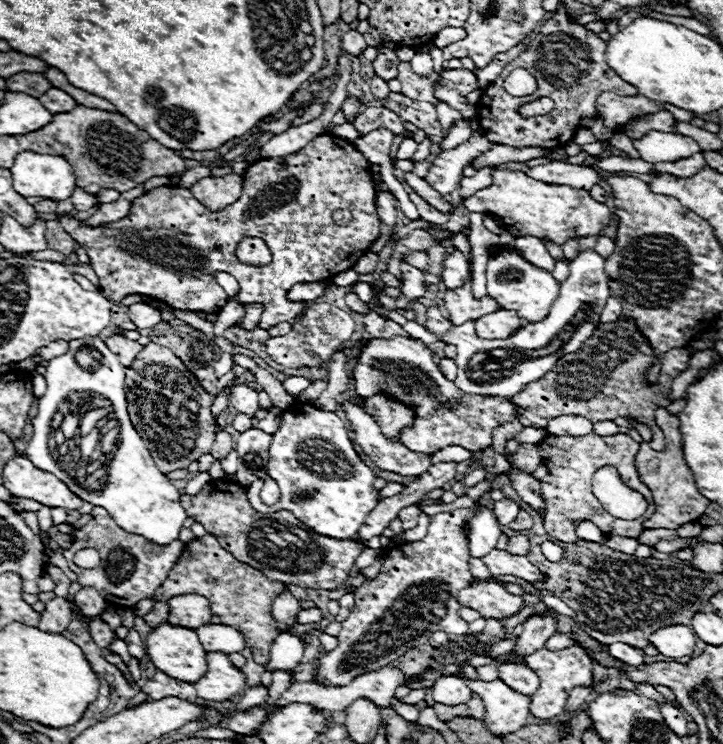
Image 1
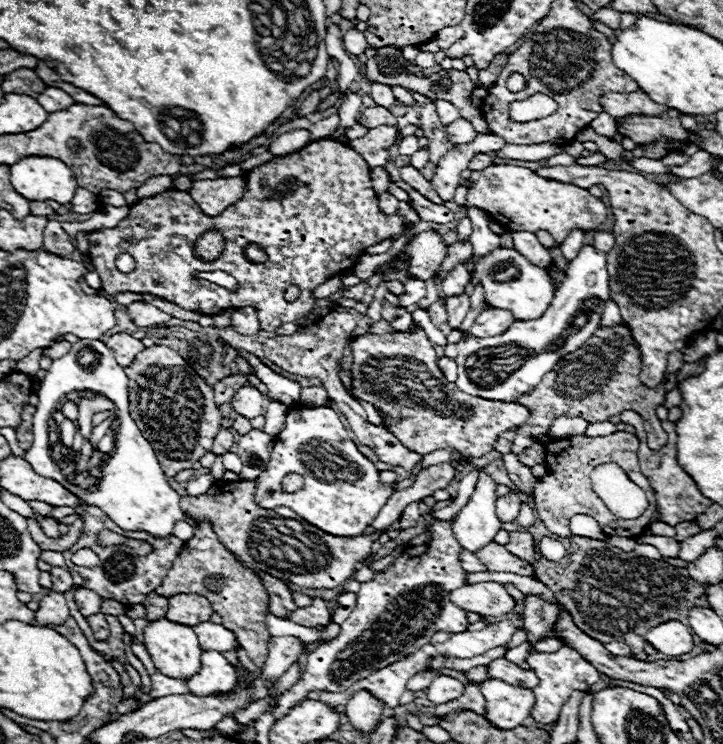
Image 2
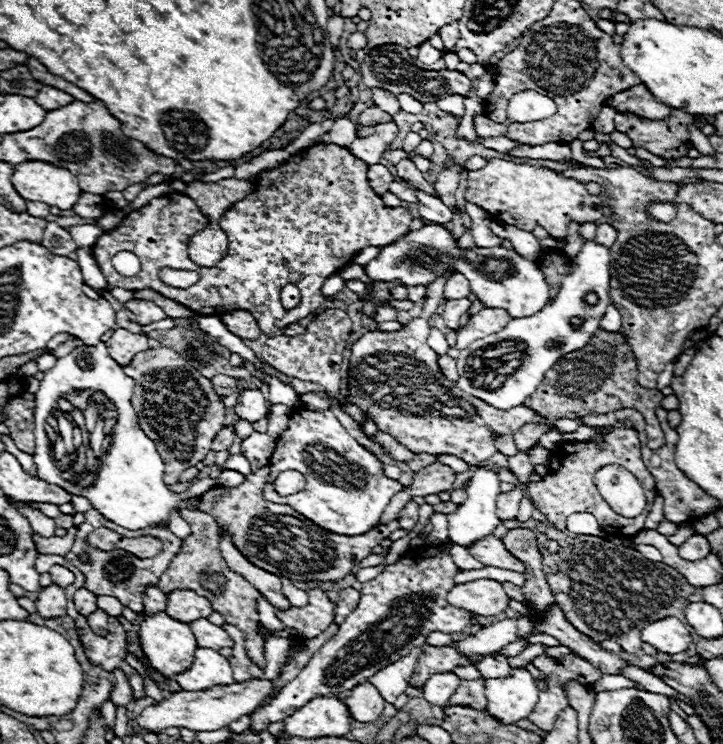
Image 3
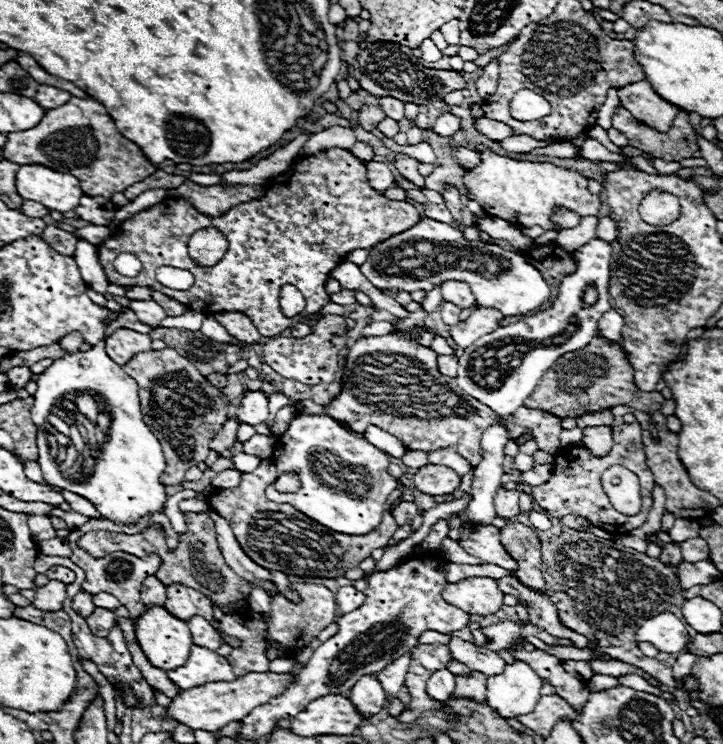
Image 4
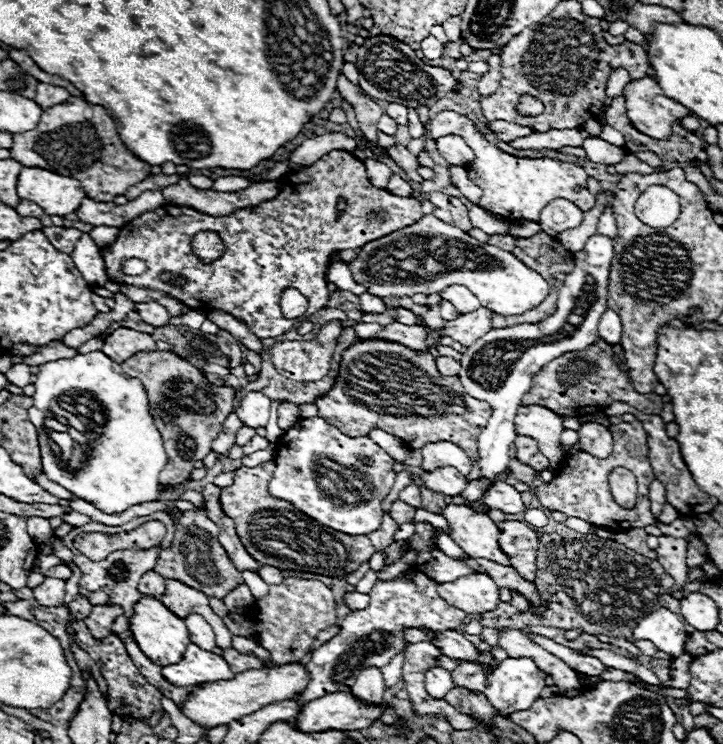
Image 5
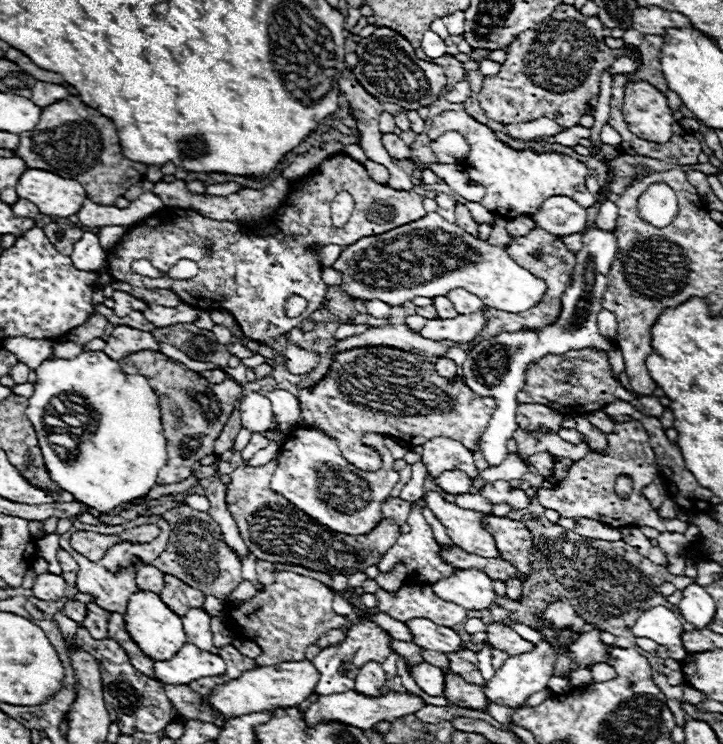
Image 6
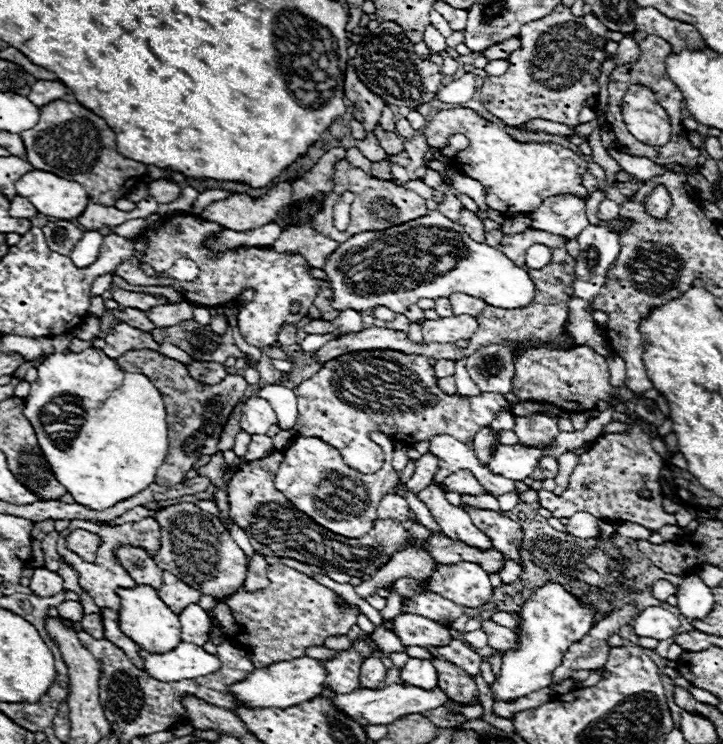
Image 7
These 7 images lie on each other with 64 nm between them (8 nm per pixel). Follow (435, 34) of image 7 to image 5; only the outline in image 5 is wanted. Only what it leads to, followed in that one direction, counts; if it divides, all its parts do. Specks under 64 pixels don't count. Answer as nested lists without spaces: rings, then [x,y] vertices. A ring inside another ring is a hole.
[[[430,34],[430,36],[426,36],[424,40],[422,40],[422,52],[424,52],[424,56],[426,58],[430,58],[430,60],[436,60],[436,58],[440,58],[442,56],[442,52],[444,52],[444,46]]]

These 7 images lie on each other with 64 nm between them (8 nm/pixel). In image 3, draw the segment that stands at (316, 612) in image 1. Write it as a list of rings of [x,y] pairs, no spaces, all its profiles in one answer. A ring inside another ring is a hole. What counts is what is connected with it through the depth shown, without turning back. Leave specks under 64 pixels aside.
[[[310,588],[306,592],[308,592],[306,606],[276,610],[276,618],[284,624],[284,630],[276,632],[274,636],[296,642],[300,642],[300,638],[312,640],[334,622],[334,602],[328,598],[328,594],[320,588]],[[292,630],[298,630],[298,634],[294,636]]]

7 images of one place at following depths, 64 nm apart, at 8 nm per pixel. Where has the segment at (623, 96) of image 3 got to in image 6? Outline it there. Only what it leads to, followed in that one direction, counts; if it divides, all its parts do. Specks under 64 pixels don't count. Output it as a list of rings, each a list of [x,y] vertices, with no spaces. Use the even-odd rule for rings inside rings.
[[[630,82],[626,86],[622,110],[628,128],[650,142],[668,142],[672,138],[672,122],[682,118],[680,112],[672,114],[664,94],[648,82]]]

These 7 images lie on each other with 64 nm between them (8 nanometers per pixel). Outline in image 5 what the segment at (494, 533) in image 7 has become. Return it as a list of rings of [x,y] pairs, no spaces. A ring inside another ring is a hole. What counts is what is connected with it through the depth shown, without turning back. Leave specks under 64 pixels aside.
[[[504,520],[496,526],[500,528],[500,548],[504,550],[504,554],[508,554],[512,566],[520,572],[520,576],[532,582],[536,578],[536,532],[526,524],[514,520]]]

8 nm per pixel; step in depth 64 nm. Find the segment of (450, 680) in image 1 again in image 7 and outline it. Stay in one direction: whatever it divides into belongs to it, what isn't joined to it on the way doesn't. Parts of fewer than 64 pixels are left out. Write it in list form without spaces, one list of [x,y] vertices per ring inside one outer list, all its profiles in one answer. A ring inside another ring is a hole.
[[[408,658],[408,662],[400,670],[400,680],[406,684],[422,686],[422,688],[432,688],[438,684],[438,676],[432,662],[418,660],[418,658]]]

